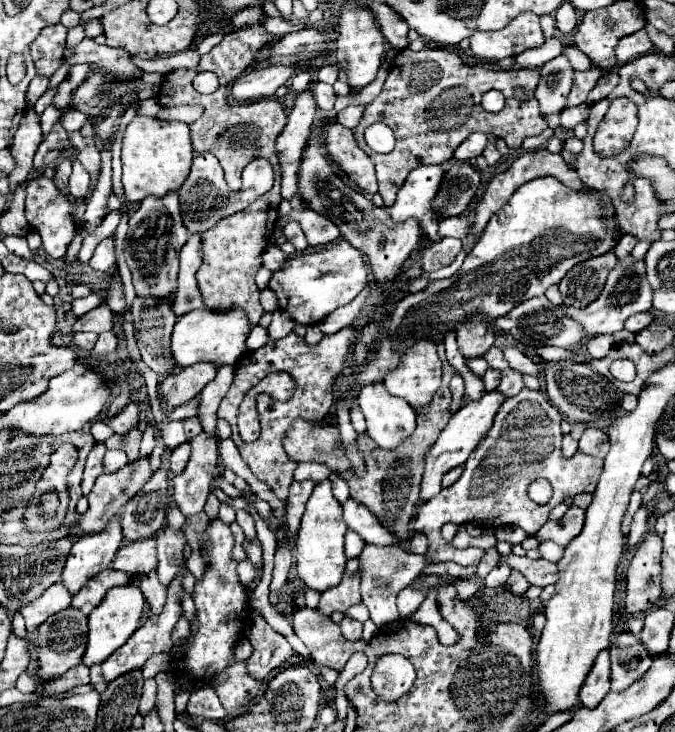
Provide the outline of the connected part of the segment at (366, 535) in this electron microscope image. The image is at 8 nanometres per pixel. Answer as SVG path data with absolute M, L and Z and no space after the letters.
M349 499L347 503L343 503L343 521L365 543L391 545L389 531L383 531L383 527L379 527L379 521L375 521L375 517L371 515L371 511L367 511L363 505L355 503L353 499Z

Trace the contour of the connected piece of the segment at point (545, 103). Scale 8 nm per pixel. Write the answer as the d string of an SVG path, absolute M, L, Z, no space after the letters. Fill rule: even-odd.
M559 55L547 61L541 69L541 81L535 89L535 99L539 99L543 115L547 115L549 127L559 127L559 111L565 109L567 91L571 91L573 83L573 67L565 55Z

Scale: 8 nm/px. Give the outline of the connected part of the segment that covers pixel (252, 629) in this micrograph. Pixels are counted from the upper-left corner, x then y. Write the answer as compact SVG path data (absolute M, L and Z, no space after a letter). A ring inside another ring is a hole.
M261 615L251 617L247 637L253 643L253 653L245 661L245 667L255 679L265 679L271 669L279 667L295 653L289 641L277 631L273 631Z

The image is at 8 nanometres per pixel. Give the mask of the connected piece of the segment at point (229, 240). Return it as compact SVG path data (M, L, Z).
M275 171L275 185L271 191L255 199L245 211L219 219L213 229L207 229L203 237L203 263L197 271L197 285L207 307L217 313L229 313L235 309L245 311L251 327L255 327L263 315L259 305L259 289L255 285L255 273L261 267L261 253L273 235L277 221L277 207L281 203L279 171Z

